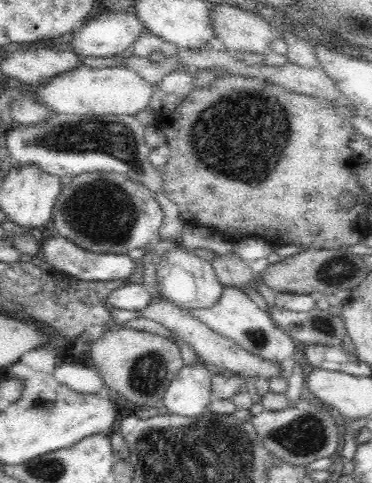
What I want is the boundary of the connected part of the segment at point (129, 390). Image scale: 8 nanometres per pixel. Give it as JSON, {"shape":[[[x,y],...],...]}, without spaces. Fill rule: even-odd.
{"shape":[[[126,325],[107,328],[102,336],[91,344],[89,355],[91,355],[91,365],[98,370],[99,375],[110,390],[117,392],[123,399],[133,401],[135,405],[142,407],[156,406],[157,401],[163,399],[170,381],[185,365],[176,342],[163,339],[156,333],[128,328]]]}

